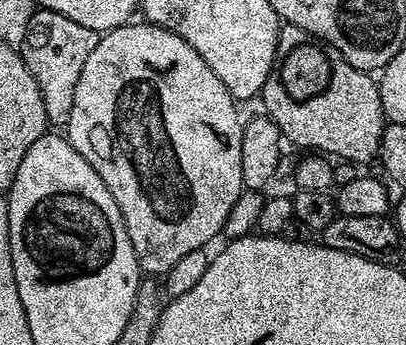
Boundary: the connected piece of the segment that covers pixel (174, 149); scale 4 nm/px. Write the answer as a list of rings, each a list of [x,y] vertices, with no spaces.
[[[133,20],[114,30],[104,31],[95,44],[95,52],[87,56],[87,64],[83,64],[83,72],[79,76],[79,84],[75,84],[75,104],[71,104],[71,116],[67,123],[69,143],[99,172],[103,184],[107,184],[107,192],[115,196],[115,204],[119,204],[119,212],[123,216],[123,224],[127,228],[127,236],[131,240],[131,248],[135,248],[137,262],[142,271],[149,276],[163,276],[179,261],[179,256],[187,256],[187,252],[206,249],[216,234],[220,235],[225,228],[227,212],[231,212],[235,200],[239,200],[245,186],[243,180],[243,118],[237,115],[238,103],[223,88],[223,80],[207,68],[207,60],[183,40],[175,32],[154,26],[152,22]]]

